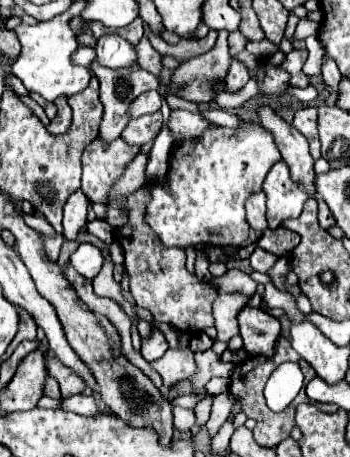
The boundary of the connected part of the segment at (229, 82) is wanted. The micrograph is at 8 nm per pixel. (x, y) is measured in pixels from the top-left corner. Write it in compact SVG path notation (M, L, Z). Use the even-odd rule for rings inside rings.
M232 60L230 70L228 70L224 82L226 82L226 86L228 86L228 92L238 92L238 90L248 82L246 64L242 64L240 60Z

